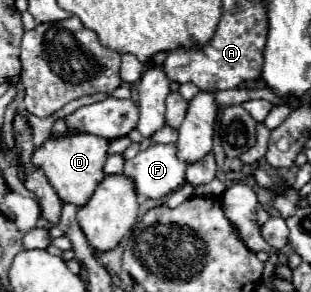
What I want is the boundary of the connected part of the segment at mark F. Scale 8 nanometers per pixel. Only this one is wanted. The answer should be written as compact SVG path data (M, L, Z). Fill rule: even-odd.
M173 143L151 145L125 161L125 175L135 179L135 191L159 199L185 183L187 163L177 159Z

